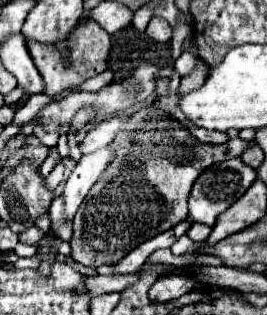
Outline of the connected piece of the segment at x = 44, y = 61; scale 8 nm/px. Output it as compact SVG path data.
M89 19L81 25L77 25L65 43L55 43L55 45L47 47L47 45L27 41L27 45L29 45L31 57L43 77L45 95L57 97L57 95L71 91L71 89L79 87L83 81L105 71L107 61L109 61L109 51L111 51L111 37L99 23Z

